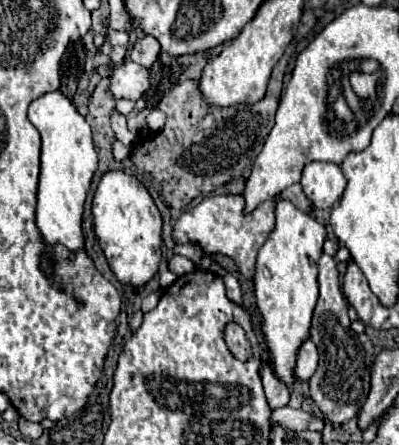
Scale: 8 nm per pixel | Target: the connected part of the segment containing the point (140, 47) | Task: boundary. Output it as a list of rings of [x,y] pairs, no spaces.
[[[151,35],[138,39],[130,54],[130,60],[149,69],[158,60],[160,44]]]

